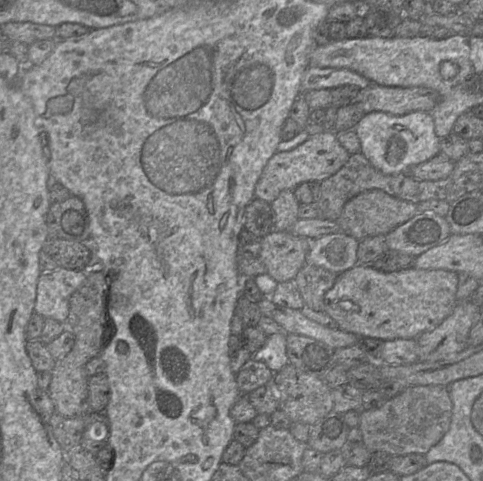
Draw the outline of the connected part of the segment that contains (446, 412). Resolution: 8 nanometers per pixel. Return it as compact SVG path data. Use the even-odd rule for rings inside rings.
M411 386L406 387L400 394L386 399L376 410L361 410L358 429L362 434L363 445L370 452L383 452L390 457L410 454L426 455L448 432L452 419L452 402L448 387L445 386Z

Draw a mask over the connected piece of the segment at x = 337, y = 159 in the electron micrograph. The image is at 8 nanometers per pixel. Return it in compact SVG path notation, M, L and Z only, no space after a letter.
M334 131L309 136L292 150L277 151L267 162L254 189L255 199L271 204L283 190L293 190L304 182L321 182L335 174L349 159L350 154L337 139Z

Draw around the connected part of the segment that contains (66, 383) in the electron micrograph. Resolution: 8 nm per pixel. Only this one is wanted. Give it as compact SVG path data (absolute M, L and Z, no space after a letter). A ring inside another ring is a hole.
M102 268L86 271L83 285L70 297L70 310L65 328L71 330L75 336L75 343L71 351L63 358L56 360L51 371L51 382L48 393L53 401L55 412L64 417L86 415L88 406L88 379L85 366L92 358L99 356L103 346L109 339L109 320L107 304L109 302L109 286L106 272Z

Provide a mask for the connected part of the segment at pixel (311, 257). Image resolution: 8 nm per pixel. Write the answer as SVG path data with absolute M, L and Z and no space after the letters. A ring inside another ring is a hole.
M343 232L311 239L306 263L341 274L357 264L358 246L359 240Z

